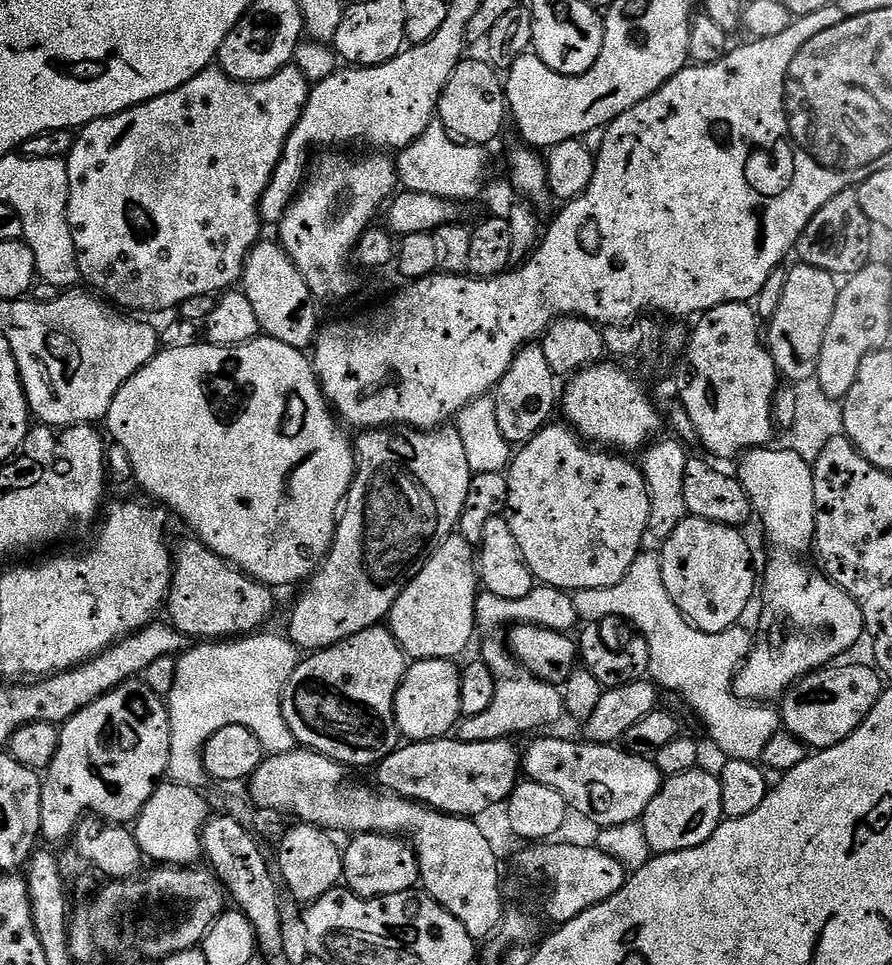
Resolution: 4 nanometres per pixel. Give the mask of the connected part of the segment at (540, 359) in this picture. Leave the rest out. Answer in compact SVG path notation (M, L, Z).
M539 343L526 344L516 353L510 362L510 370L506 370L494 389L498 427L509 445L527 444L553 419L552 411L558 408L556 383L556 372L550 370L550 362L546 362L546 354Z

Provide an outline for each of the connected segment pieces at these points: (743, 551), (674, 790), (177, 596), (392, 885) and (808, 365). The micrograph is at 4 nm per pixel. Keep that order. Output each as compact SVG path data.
M688 516L683 520L672 534L662 540L664 549L659 549L658 555L662 562L662 582L666 582L666 594L670 594L670 598L674 602L674 606L678 606L678 610L694 625L698 630L702 630L706 634L718 634L724 632L727 628L735 628L741 623L740 620L744 616L744 611L748 608L748 603L752 600L752 595L758 592L758 572L752 569L752 552L748 549L748 544L744 541L743 531L740 528L728 528L724 524L715 524L709 520L699 520L697 516Z
M696 767L686 774L678 774L665 779L659 794L646 806L642 823L646 842L653 853L677 852L702 846L710 834L725 819L722 810L722 786L715 771L703 772L703 767Z
M187 538L174 548L174 567L172 570L172 585L168 591L166 601L166 616L173 628L196 642L224 642L229 638L243 638L255 633L272 616L272 607L276 600L273 589L267 584L259 584L258 581L241 572L239 568L221 558L217 552L211 552L209 548L195 538Z
M365 832L351 837L343 849L343 883L359 896L385 896L413 891L420 884L420 867L416 851L399 836L385 836L383 832Z
M803 262L797 265L797 268L794 266L788 268L786 290L782 290L782 302L778 302L778 310L766 328L766 347L772 353L777 373L783 379L785 376L788 379L785 381L788 382L794 382L790 380L811 381L815 377L818 358L822 354L822 338L826 338L826 326L830 326L830 317L834 314L834 302L838 302L838 294L841 290L837 277L826 270L818 270Z

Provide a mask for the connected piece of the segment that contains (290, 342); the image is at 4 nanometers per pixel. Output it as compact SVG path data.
M279 242L264 243L257 243L244 262L243 294L250 298L250 306L254 306L254 315L258 317L258 326L263 335L286 342L286 346L311 349L322 324L322 319L316 313L317 298L310 286L306 286L306 278L302 278L298 266L294 266L284 247Z

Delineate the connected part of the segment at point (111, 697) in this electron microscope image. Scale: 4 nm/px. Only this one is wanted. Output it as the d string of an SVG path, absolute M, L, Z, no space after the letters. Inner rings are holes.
M133 678L126 681L125 684L119 684L117 688L110 690L102 698L98 698L98 702L94 702L90 706L78 710L78 714L74 714L69 720L64 721L60 728L58 750L54 754L50 766L43 773L42 783L40 785L40 789L42 790L42 806L40 807L40 813L42 814L42 822L40 823L41 837L43 837L45 841L48 839L52 844L60 844L67 836L69 839L69 837L75 833L76 827L80 825L81 820L85 819L89 814L113 824L119 824L121 826L131 825L146 806L146 802L150 802L156 785L165 779L169 762L170 718L168 717L168 705L165 697L154 694L154 690L150 690L150 686L146 686L143 679L140 678Z

